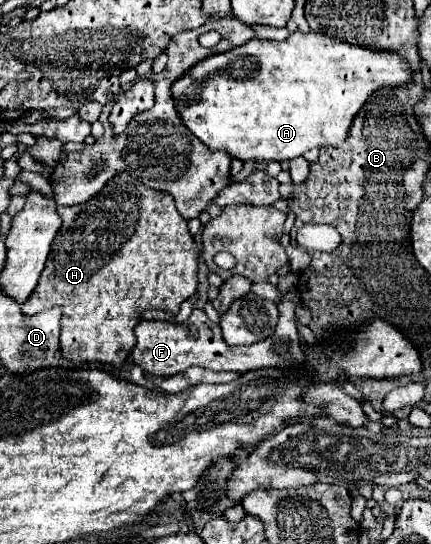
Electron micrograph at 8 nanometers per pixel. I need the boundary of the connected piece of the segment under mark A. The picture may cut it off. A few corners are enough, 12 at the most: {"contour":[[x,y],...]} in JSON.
{"contour":[[327,35],[253,37],[171,85],[241,161],[345,141],[409,63]]}

